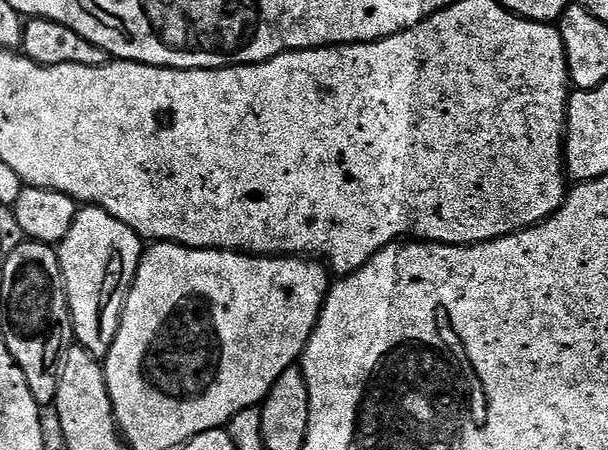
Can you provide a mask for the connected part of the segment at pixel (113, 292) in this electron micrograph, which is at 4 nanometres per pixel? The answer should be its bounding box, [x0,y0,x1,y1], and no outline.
[59,206,143,358]

